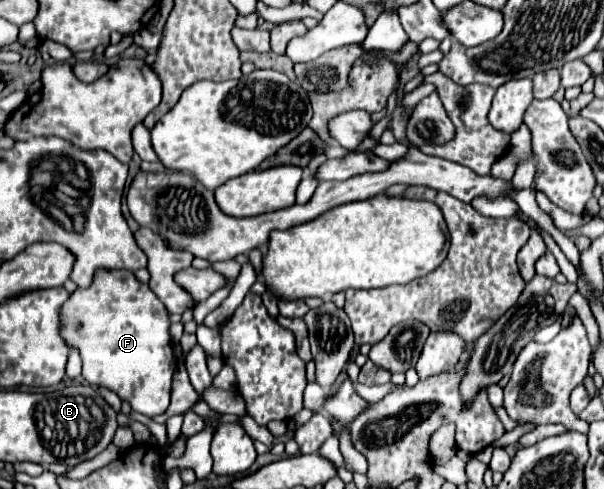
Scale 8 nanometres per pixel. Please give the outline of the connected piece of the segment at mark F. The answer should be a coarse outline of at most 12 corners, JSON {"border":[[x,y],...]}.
{"border":[[96,272],[62,306],[82,376],[148,418],[170,406],[164,304]]}

